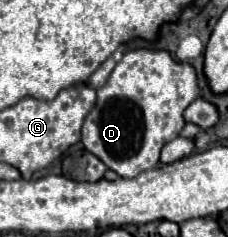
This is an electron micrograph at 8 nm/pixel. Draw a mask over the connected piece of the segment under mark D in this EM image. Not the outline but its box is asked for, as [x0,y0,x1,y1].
[81,49,199,179]

